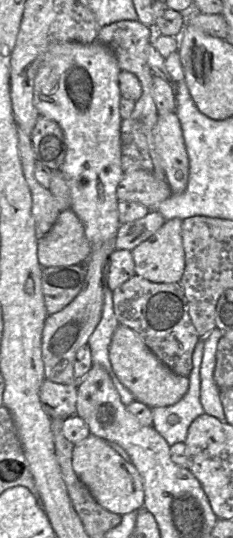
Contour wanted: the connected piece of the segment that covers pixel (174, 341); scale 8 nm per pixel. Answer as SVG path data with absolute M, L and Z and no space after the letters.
M134 275L113 291L113 310L120 325L136 332L145 345L175 374L188 377L192 355L200 337L188 313L180 281L154 283Z

